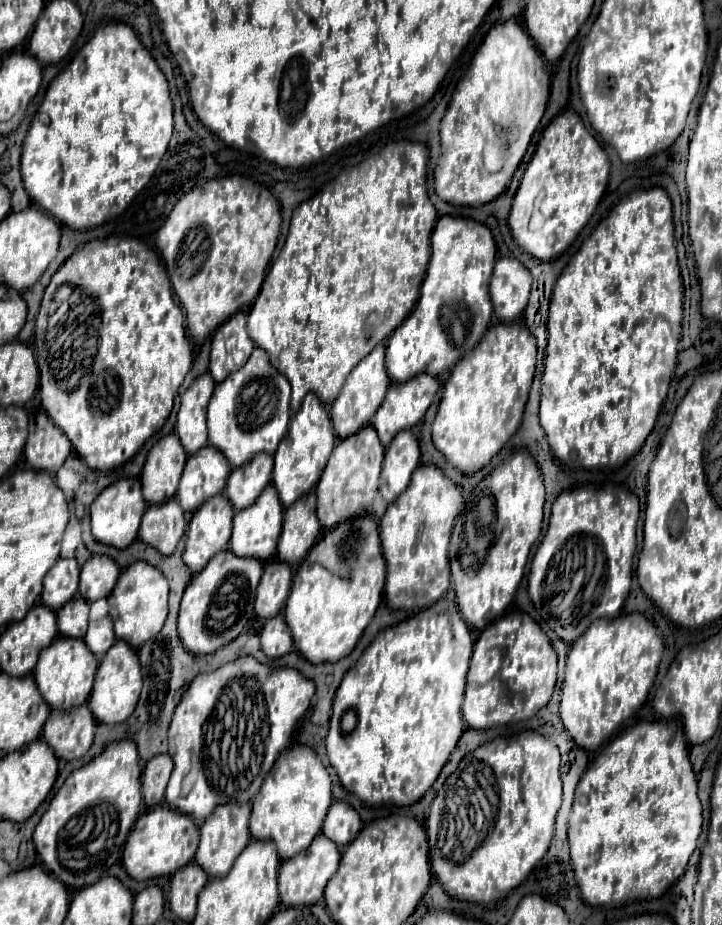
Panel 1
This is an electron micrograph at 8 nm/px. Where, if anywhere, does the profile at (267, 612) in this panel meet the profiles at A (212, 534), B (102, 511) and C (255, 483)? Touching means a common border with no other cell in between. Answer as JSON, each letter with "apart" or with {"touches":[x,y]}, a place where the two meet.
{"A":"apart","B":"apart","C":"apart"}

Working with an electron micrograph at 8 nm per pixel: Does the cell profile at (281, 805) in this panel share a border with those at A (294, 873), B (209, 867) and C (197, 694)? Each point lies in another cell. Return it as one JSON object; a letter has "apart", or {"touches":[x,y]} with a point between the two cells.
{"A":{"touches":[302,851]},"B":{"touches":[248,822]},"C":{"touches":[269,772]}}

